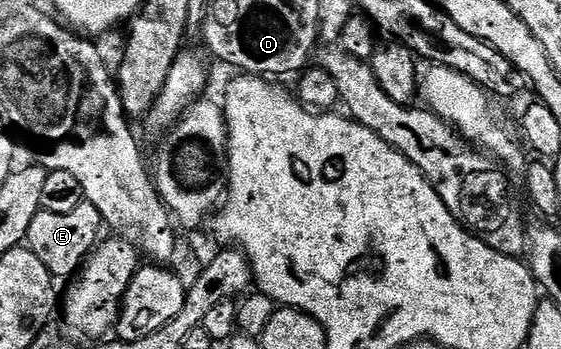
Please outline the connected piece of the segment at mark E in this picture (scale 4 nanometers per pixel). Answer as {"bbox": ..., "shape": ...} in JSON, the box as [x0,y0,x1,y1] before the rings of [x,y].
{"bbox":[26,200,105,279],"shape":[[[84,200],[71,212],[56,213],[39,209],[37,216],[33,216],[33,224],[29,224],[26,247],[45,264],[52,279],[70,279],[78,275],[82,265],[87,261],[92,250],[100,241],[99,229],[104,229],[105,223],[101,212],[93,208],[93,204]]]}

